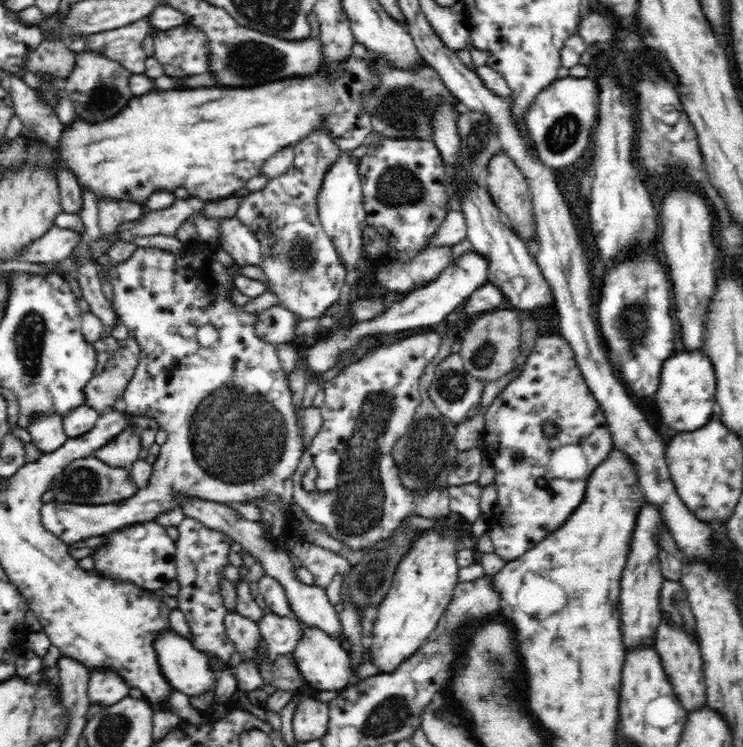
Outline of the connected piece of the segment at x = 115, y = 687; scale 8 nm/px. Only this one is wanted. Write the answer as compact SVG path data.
M96 668L90 671L87 688L90 704L99 704L101 708L116 704L128 696L129 686L120 672L108 668Z

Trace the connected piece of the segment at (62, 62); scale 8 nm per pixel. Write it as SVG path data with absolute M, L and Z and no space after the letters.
M46 38L36 52L28 50L26 69L31 72L52 72L60 78L68 78L74 70L76 54L69 50L65 41L48 40Z

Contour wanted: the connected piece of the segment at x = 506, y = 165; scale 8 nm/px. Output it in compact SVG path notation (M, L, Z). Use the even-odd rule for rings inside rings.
M497 152L492 156L487 164L488 177L486 188L490 192L492 200L495 201L496 206L506 214L506 222L514 225L514 231L520 233L522 240L536 237L534 234L535 226L533 222L533 204L532 191L527 177L520 171L520 167L507 152Z

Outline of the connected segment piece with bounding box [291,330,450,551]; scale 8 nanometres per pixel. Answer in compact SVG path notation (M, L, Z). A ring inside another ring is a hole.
M431 330L408 334L404 338L390 338L376 344L358 362L346 366L332 380L323 383L324 401L320 408L322 422L311 444L304 449L298 467L292 474L294 493L292 502L296 503L315 524L322 525L330 537L342 541L353 551L368 549L389 536L401 526L401 522L413 515L424 518L440 518L450 514L448 507L449 488L426 488L422 494L408 490L400 481L400 469L394 461L392 449L395 442L408 432L408 426L420 403L420 378L429 372L426 364L431 364L440 348L441 336ZM311 466L317 468L315 479L318 492L306 492L302 477Z

